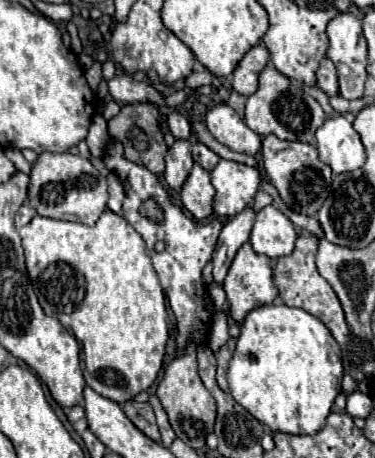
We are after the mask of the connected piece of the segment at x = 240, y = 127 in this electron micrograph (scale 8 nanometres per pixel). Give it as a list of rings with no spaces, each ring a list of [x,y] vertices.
[[[221,103],[207,111],[205,125],[209,133],[223,145],[227,145],[231,151],[251,155],[255,157],[261,151],[261,137],[251,131],[245,121],[231,109],[229,105]]]

